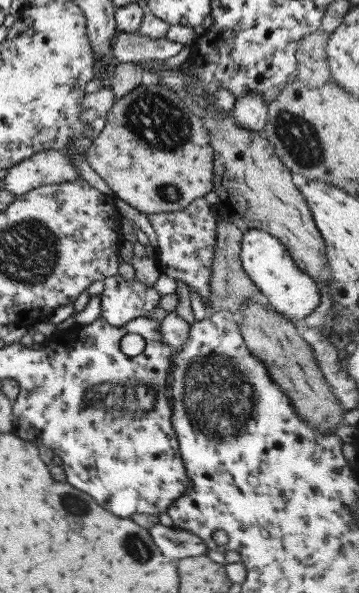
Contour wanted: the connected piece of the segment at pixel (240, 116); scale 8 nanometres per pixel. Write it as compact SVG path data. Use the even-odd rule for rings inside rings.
M249 93L235 103L233 119L239 127L264 135L268 119L268 103L261 101L263 97L257 93Z

